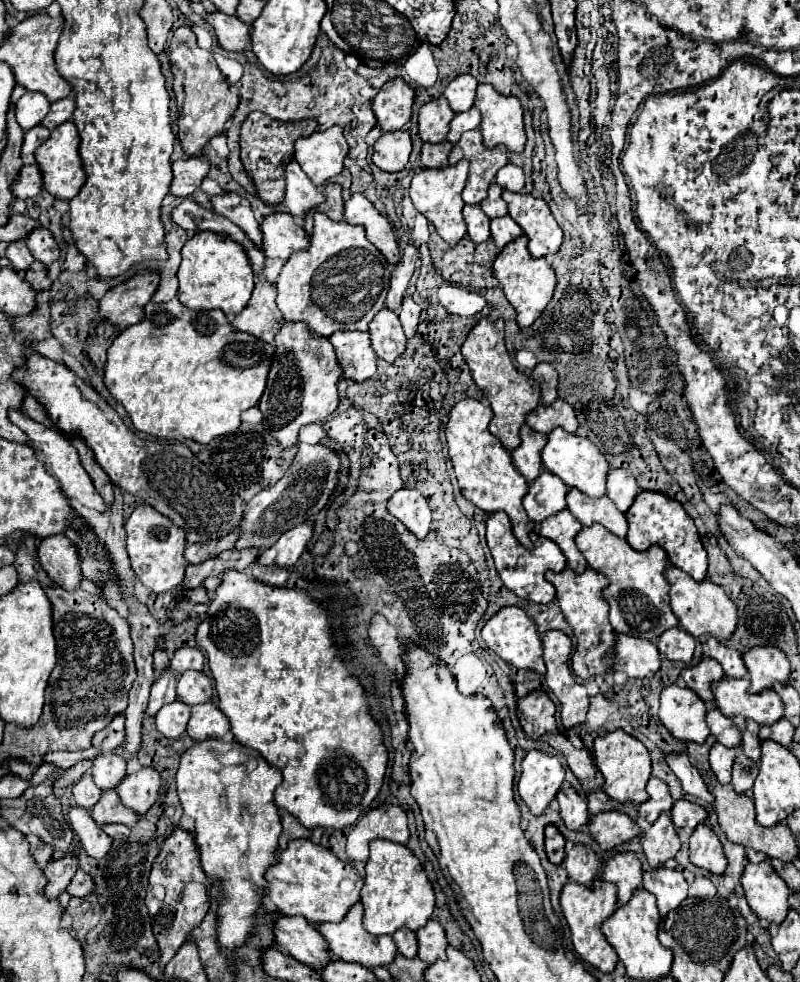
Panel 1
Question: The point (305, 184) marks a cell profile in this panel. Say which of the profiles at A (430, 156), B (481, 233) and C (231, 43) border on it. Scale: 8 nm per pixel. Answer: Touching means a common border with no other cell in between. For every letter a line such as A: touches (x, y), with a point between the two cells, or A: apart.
A: apart
B: apart
C: apart

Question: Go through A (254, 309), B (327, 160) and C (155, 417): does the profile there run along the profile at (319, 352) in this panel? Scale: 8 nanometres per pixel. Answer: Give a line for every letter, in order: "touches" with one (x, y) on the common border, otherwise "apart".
A: touches (277, 331)
B: apart
C: touches (267, 373)

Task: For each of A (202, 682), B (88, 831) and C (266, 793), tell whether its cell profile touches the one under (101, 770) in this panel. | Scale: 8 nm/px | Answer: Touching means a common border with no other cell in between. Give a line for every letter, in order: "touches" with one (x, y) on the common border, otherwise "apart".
A: apart
B: apart
C: apart

